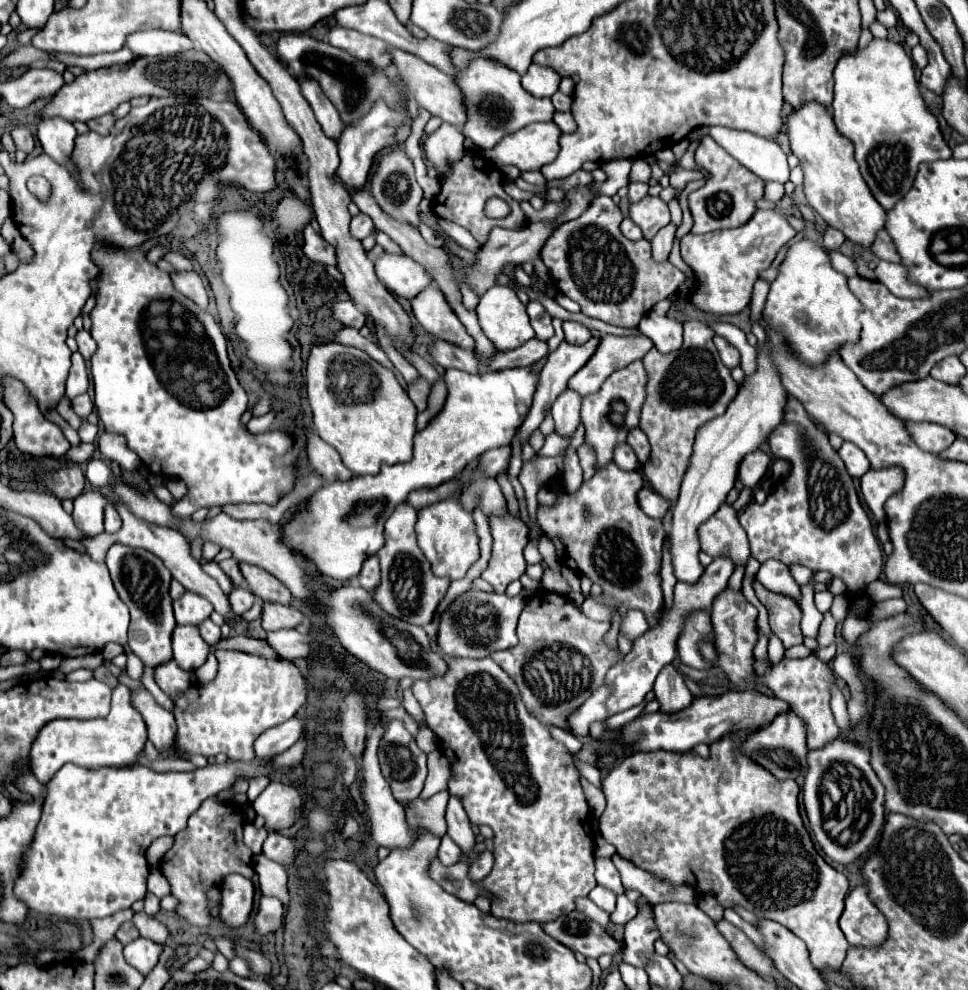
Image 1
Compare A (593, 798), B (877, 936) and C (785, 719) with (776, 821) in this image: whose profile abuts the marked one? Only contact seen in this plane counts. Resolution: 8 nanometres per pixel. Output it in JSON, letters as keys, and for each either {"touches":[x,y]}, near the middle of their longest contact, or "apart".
{"A":{"touches":[605,803]},"B":{"touches":[839,920]},"C":{"touches":[759,762]}}

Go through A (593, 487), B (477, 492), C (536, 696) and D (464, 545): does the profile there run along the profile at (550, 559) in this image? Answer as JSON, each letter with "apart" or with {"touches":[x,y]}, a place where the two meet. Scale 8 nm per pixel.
{"A":{"touches":[555,548]},"B":"apart","C":{"touches":[555,591]},"D":"apart"}

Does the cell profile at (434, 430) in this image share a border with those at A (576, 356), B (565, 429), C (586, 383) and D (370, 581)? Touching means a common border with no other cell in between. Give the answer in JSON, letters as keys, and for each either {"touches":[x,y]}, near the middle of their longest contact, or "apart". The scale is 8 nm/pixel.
{"A":{"touches":[531,402]},"B":"apart","C":"apart","D":{"touches":[362,565]}}

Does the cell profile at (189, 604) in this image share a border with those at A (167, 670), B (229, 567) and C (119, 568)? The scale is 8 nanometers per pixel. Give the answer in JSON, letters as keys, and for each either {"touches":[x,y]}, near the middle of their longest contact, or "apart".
{"A":"apart","B":"apart","C":{"touches":[173,613]}}

